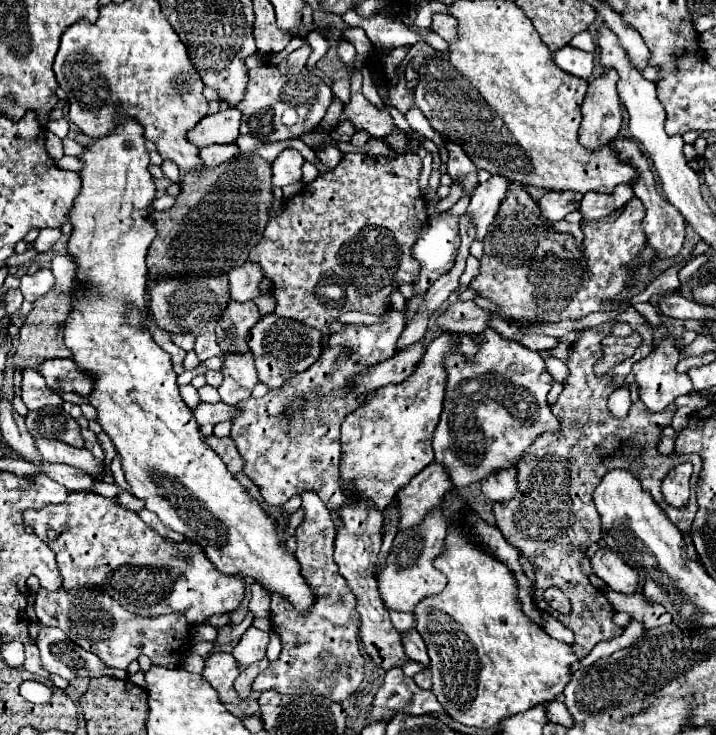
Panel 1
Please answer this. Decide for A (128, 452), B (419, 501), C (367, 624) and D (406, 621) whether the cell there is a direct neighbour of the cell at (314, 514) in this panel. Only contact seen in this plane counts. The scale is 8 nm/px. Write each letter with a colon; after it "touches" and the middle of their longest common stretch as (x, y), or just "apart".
A: touches (307, 582)
B: apart
C: touches (348, 586)
D: apart

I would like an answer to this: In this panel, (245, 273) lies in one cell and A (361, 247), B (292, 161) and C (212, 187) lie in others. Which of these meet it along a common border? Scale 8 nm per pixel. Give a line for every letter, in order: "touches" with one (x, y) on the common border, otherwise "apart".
A: touches (258, 265)
B: apart
C: touches (237, 267)

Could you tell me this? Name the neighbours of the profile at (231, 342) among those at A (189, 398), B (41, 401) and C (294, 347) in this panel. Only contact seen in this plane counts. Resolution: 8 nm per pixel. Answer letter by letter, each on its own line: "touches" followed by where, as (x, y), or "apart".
A: apart
B: apart
C: touches (249, 331)

